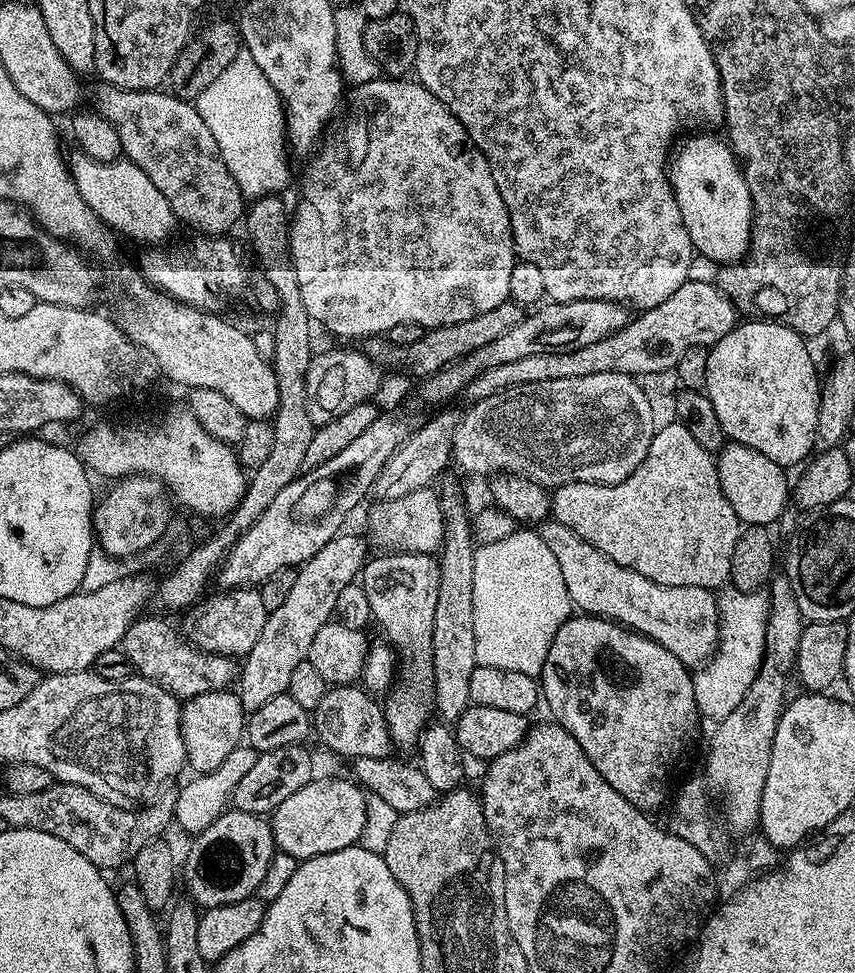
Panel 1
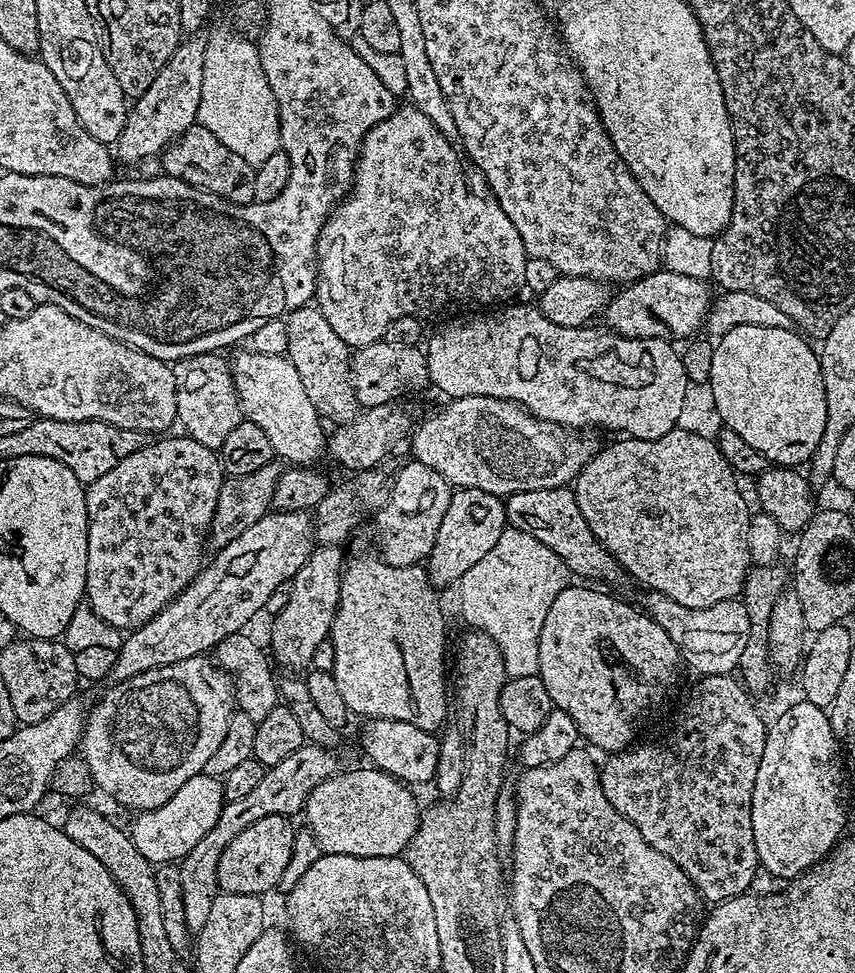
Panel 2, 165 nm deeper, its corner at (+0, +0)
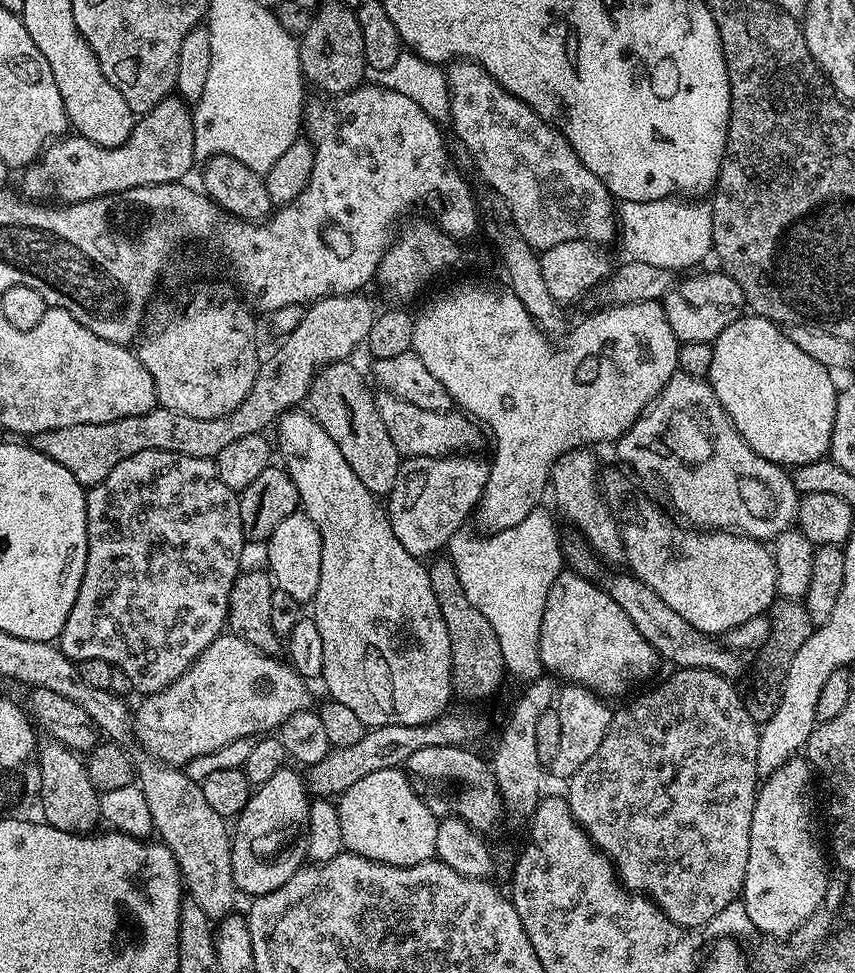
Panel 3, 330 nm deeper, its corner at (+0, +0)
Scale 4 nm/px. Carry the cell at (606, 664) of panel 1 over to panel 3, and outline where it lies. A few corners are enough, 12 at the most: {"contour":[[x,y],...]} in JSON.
{"contour":[[560,571],[540,661],[605,698],[650,679],[655,650],[596,581]]}

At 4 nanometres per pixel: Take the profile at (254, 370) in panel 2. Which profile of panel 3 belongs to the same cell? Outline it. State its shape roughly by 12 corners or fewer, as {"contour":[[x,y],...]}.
{"contour":[[307,410],[282,467],[322,538],[327,695],[365,729],[449,711],[425,561]]}

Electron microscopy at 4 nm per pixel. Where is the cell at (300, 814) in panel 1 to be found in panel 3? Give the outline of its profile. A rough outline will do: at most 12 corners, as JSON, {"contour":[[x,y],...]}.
{"contour":[[400,768],[340,793],[347,851],[390,866],[435,857],[438,817]]}

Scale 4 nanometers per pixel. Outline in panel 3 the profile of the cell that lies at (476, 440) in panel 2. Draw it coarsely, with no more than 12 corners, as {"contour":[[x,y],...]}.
{"contour":[[375,393],[401,457],[476,450],[482,428],[459,411]]}

